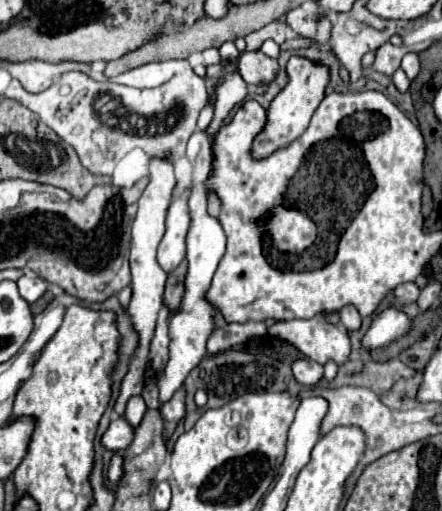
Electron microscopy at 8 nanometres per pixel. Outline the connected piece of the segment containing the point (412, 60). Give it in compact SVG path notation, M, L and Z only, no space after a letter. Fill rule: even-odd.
M408 52L408 54L404 56L404 60L402 60L402 70L406 72L406 76L408 76L410 80L414 80L414 78L416 78L416 74L420 72L418 54L414 54L414 52Z

